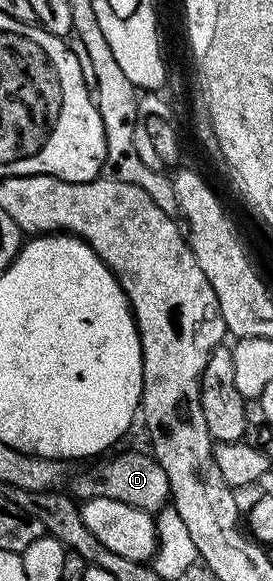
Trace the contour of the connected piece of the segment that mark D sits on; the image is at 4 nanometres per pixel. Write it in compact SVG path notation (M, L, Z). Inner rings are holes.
M126 451L123 455L113 455L106 457L111 459L103 458L98 461L103 463L80 472L75 479L73 476L72 495L75 500L111 499L151 513L161 512L171 502L168 477L164 474L164 469L160 469L153 454L141 455L138 451Z

